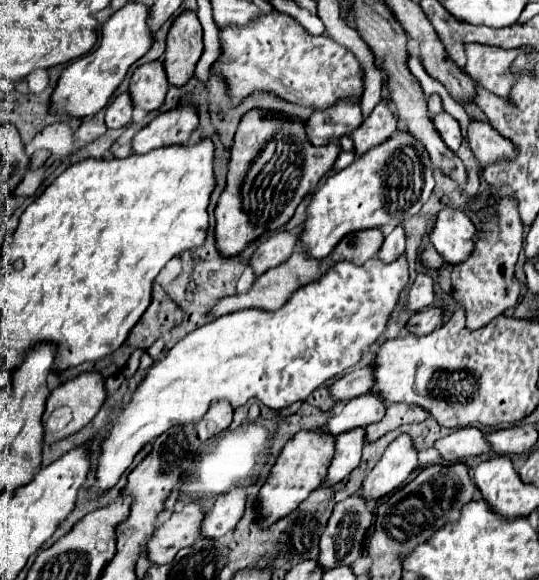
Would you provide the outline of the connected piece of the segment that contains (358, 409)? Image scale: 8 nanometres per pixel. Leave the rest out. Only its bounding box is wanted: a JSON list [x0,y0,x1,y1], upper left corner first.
[321,394,387,436]

